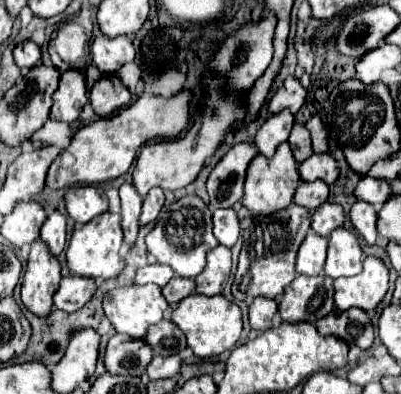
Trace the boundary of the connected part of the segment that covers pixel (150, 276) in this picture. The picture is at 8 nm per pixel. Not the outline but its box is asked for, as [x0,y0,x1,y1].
[135,263,175,287]

